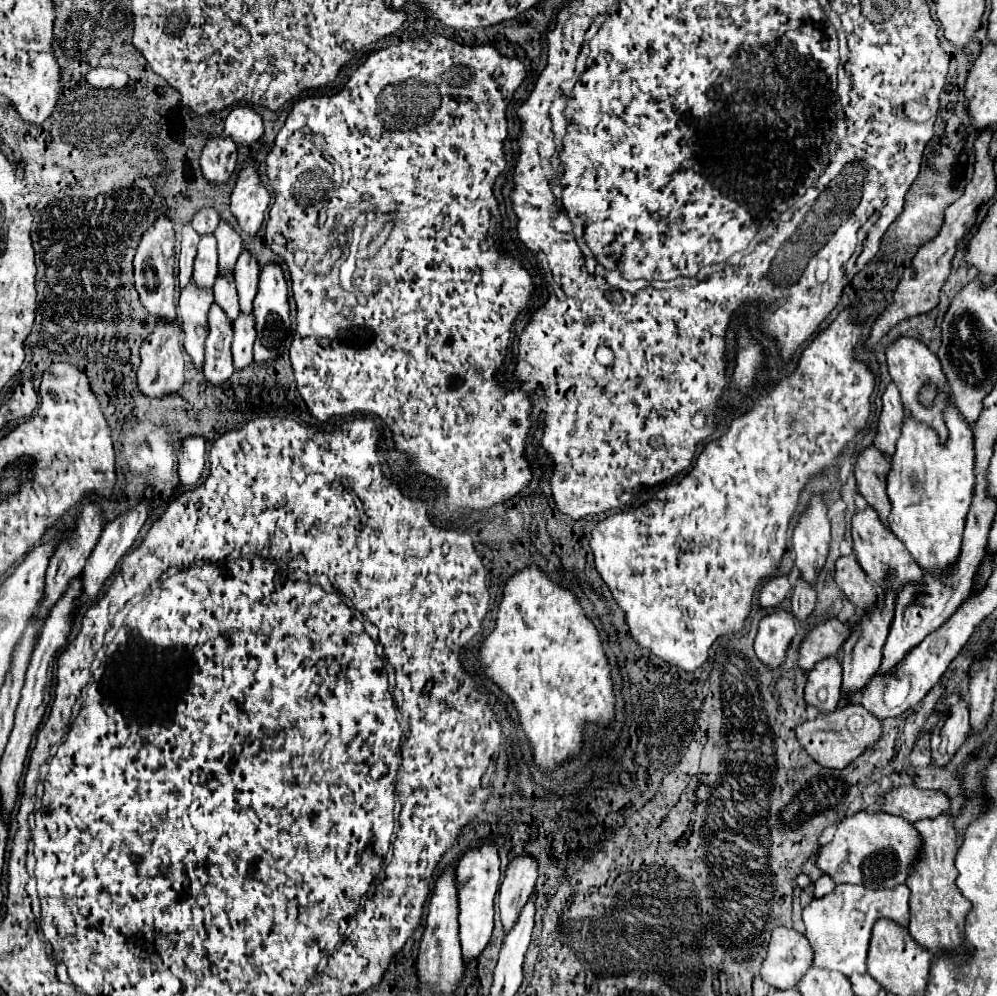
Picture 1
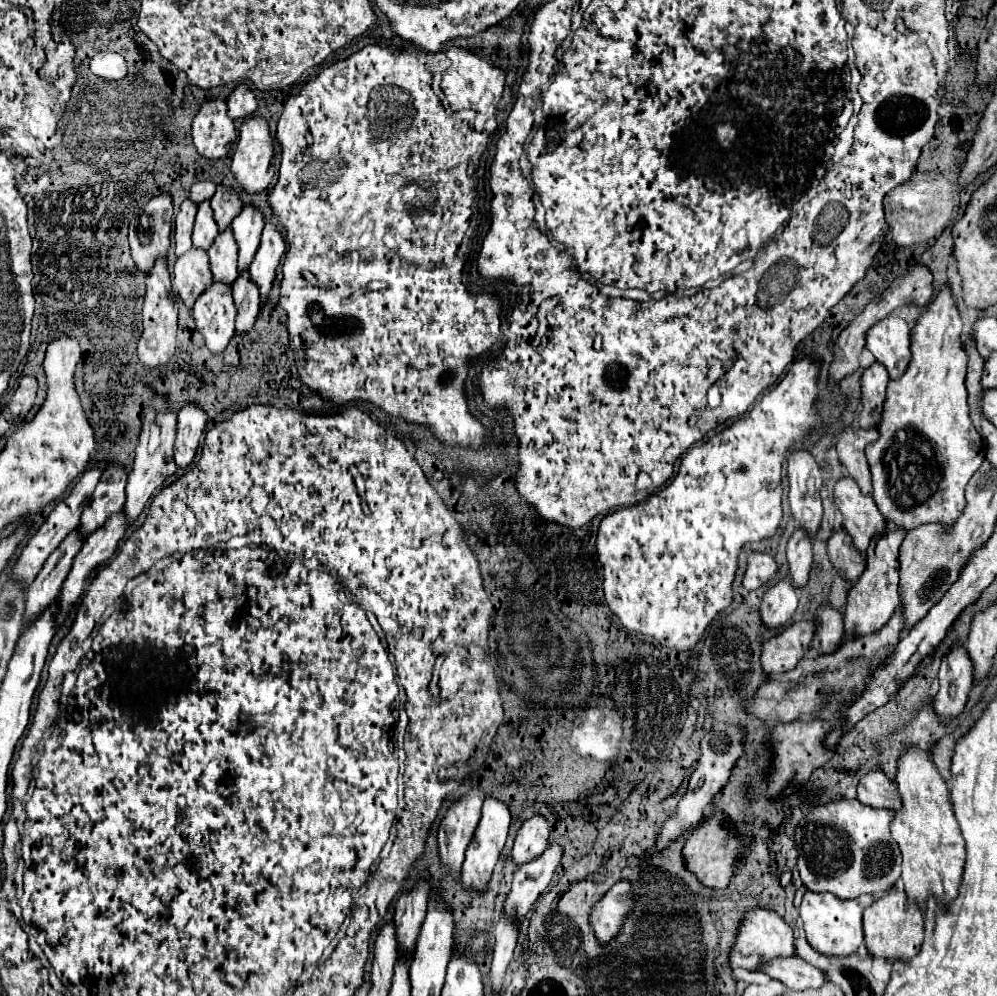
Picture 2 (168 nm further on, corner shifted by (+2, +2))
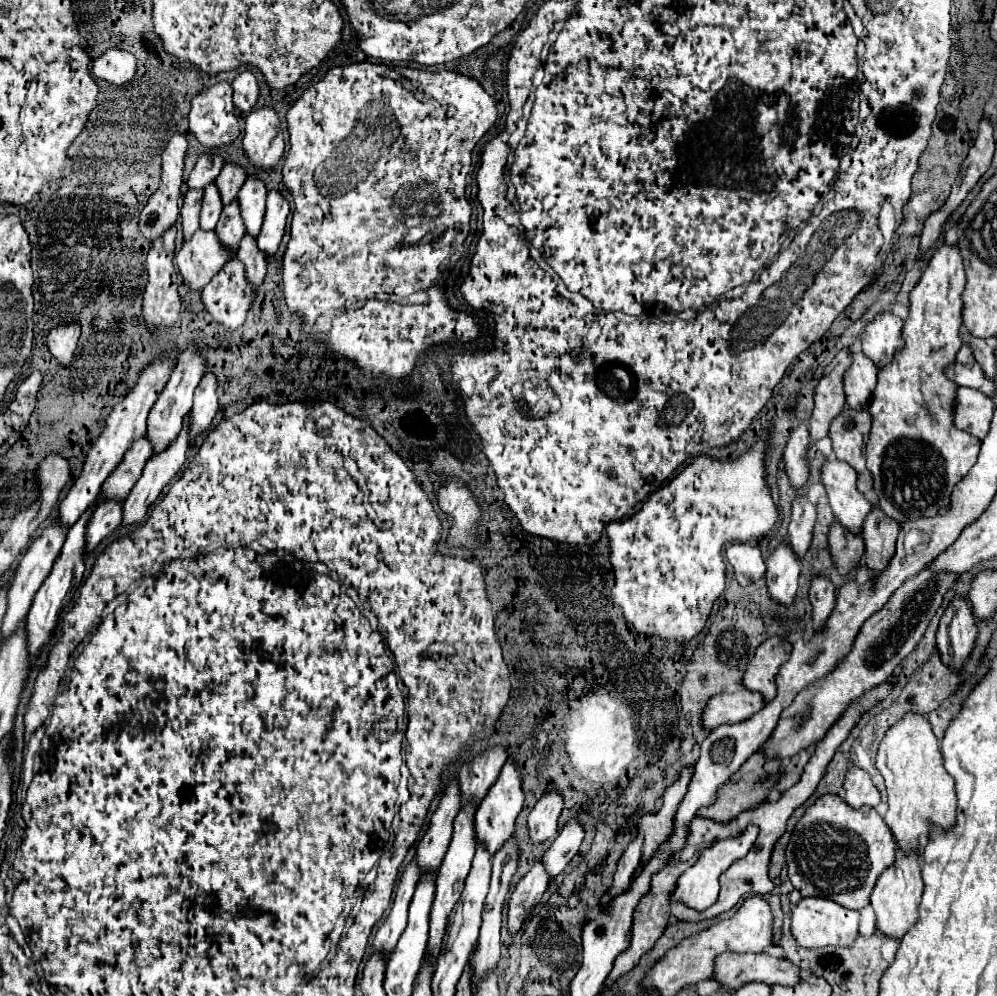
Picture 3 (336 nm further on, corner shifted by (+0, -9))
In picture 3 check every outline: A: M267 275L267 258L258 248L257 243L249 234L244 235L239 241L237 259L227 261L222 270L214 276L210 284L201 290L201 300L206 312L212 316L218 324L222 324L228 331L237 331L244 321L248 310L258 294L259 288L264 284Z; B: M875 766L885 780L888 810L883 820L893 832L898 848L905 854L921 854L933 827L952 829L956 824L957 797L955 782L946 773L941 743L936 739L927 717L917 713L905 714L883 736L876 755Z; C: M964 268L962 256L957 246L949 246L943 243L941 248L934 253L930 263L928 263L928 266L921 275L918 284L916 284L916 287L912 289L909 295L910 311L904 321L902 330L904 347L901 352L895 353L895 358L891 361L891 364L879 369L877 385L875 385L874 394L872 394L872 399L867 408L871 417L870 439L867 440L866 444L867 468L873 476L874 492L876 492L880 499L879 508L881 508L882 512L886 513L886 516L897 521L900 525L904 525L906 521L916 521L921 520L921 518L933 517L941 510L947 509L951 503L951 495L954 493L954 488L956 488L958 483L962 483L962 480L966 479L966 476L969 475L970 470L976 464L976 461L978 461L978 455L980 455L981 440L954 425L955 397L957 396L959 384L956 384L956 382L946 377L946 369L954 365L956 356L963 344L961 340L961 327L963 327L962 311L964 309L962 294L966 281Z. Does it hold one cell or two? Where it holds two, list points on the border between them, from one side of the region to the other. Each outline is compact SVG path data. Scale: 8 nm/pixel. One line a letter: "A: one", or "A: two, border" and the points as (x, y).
A: two, border (237, 258), (243, 265), (244, 278), (254, 297)
B: one
C: one

